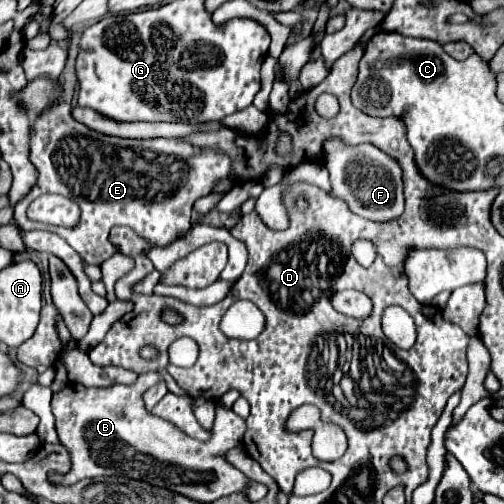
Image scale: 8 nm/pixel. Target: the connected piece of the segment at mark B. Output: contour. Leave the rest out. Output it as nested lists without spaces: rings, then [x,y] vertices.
[[[149,371],[138,375],[135,385],[131,387],[113,385],[95,389],[67,383],[62,391],[54,394],[51,409],[55,415],[55,429],[61,443],[71,453],[73,467],[66,475],[51,472],[49,480],[55,485],[70,486],[81,479],[125,475],[129,479],[165,487],[201,503],[209,503],[233,493],[245,493],[249,501],[263,499],[267,495],[267,487],[251,481],[225,461],[225,453],[242,443],[245,421],[216,400],[211,439],[191,441],[191,437],[181,433],[173,423],[145,411],[141,401],[143,391],[161,381],[161,375]]]

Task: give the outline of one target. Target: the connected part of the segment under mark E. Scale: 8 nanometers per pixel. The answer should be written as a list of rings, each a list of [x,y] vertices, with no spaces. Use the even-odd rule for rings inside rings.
[[[57,103],[51,109],[47,109],[43,115],[39,115],[33,121],[33,135],[31,135],[31,163],[39,171],[39,181],[33,187],[33,191],[15,207],[15,223],[25,229],[45,229],[61,235],[85,263],[91,265],[101,265],[116,253],[116,248],[109,241],[109,234],[113,225],[127,225],[131,227],[137,235],[149,239],[157,247],[171,245],[175,239],[185,235],[191,229],[191,209],[193,203],[209,195],[215,187],[217,181],[229,179],[231,177],[231,159],[217,151],[217,149],[205,149],[205,147],[195,147],[187,141],[179,139],[119,139],[119,137],[109,137],[103,133],[97,133],[79,121],[73,119],[71,115],[71,105],[67,103]],[[45,193],[57,193],[57,195],[67,195],[69,199],[75,199],[83,211],[81,223],[75,227],[55,227],[55,225],[45,225],[45,223],[35,223],[31,221],[25,211],[31,205],[33,199]],[[93,225],[97,233],[93,235]]]

